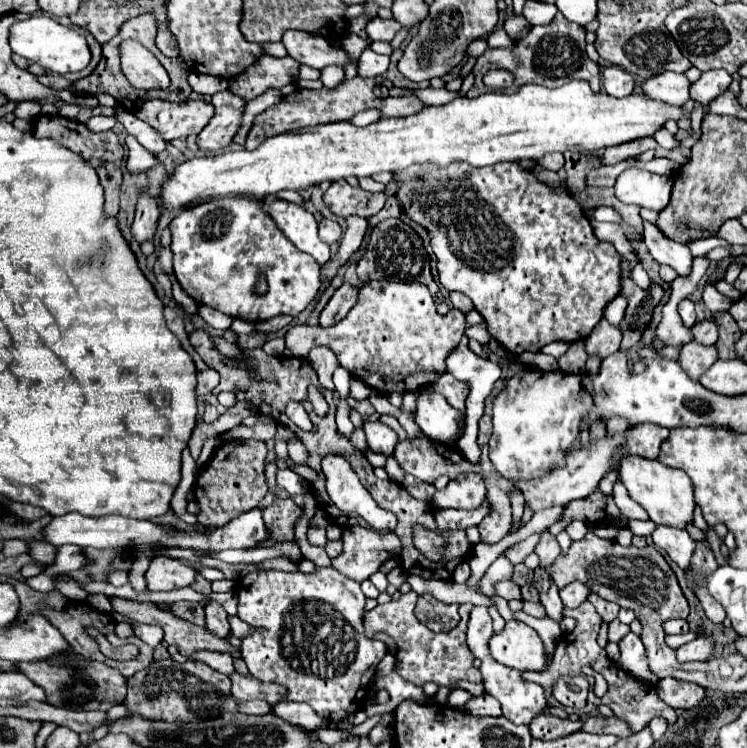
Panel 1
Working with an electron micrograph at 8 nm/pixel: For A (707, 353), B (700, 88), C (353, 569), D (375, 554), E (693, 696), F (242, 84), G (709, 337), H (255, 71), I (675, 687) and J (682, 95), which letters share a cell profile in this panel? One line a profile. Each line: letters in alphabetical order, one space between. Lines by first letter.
A
B
C D
E I
F H
G
J

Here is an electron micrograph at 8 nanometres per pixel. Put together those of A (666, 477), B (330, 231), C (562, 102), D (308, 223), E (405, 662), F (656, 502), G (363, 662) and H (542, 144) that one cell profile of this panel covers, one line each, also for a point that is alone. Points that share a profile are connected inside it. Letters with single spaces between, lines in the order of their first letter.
A F
B
C H
D
E
G

